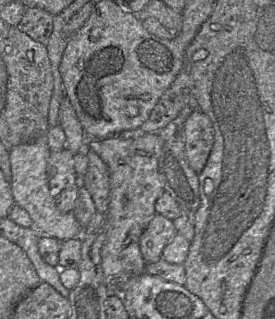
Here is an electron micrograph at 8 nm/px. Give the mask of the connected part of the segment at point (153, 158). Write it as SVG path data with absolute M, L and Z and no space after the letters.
M159 132L137 138L110 136L89 140L91 149L100 156L109 171L110 202L106 213L106 240L101 250L104 280L110 294L121 294L132 279L145 272L140 237L156 214L157 199L165 191L159 170L161 140Z

